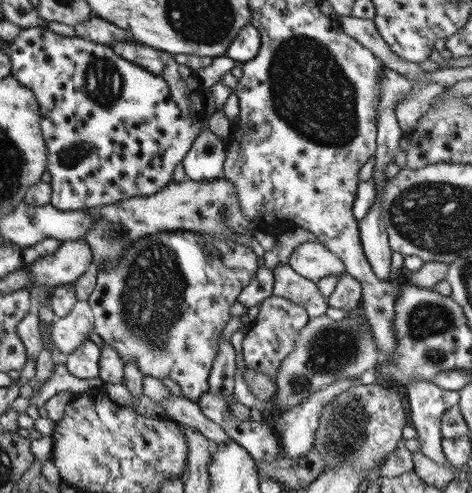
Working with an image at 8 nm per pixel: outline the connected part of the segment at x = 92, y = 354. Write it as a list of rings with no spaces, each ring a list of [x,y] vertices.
[[[89,339],[84,340],[71,354],[67,354],[65,366],[70,377],[82,382],[98,376],[100,348]]]

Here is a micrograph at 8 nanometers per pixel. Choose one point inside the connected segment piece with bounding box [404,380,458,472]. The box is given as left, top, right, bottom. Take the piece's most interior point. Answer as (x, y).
(425, 402)

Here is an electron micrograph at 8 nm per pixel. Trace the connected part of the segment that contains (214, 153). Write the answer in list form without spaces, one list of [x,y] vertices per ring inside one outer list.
[[[207,129],[196,134],[183,155],[180,167],[186,179],[203,182],[222,176],[222,164],[226,157],[226,145]]]

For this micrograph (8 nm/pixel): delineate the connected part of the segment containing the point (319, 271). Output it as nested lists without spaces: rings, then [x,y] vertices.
[[[315,241],[299,243],[288,256],[287,264],[299,276],[317,282],[324,276],[345,273],[344,264],[330,250]]]

